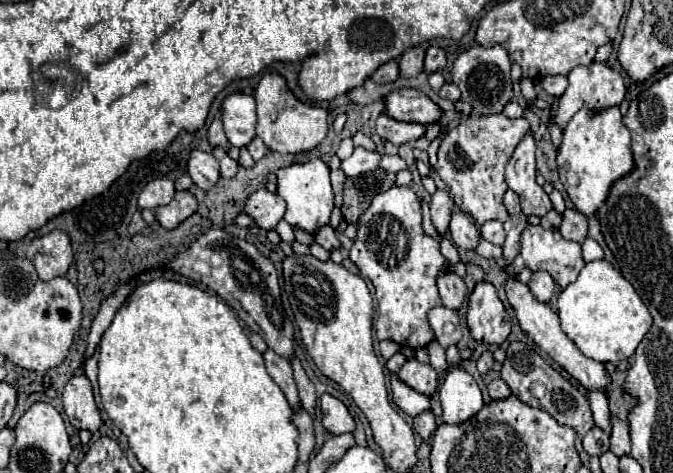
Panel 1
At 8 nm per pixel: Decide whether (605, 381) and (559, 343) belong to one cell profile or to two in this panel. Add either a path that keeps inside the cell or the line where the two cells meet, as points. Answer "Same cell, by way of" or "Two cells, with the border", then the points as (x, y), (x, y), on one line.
Same cell, by way of (584, 361)

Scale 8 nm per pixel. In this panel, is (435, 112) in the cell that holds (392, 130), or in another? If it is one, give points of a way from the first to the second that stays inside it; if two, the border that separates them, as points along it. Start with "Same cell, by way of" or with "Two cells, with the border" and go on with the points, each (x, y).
Two cells, with the border (384, 112), (387, 115), (389, 115), (389, 117), (392, 117), (397, 121), (420, 123), (425, 124), (427, 126)

